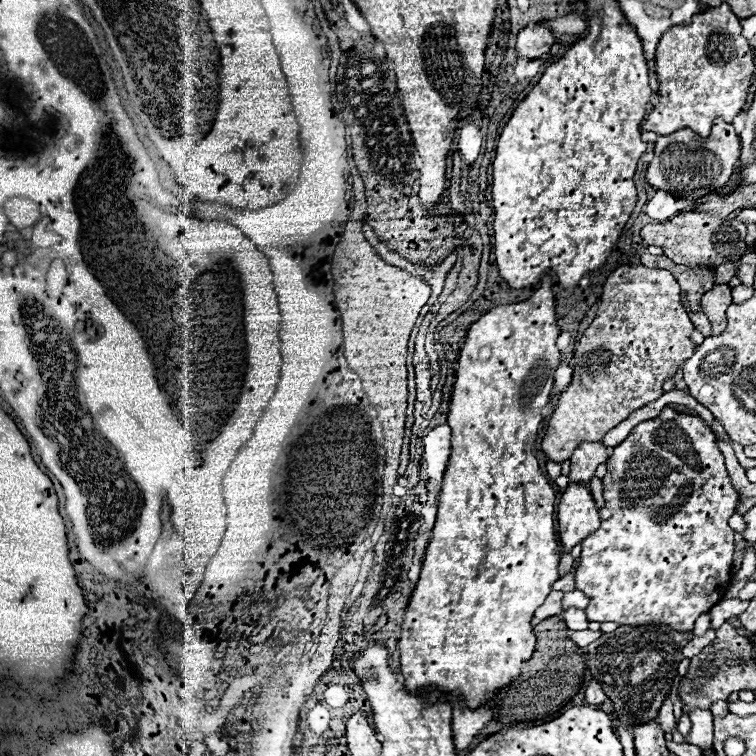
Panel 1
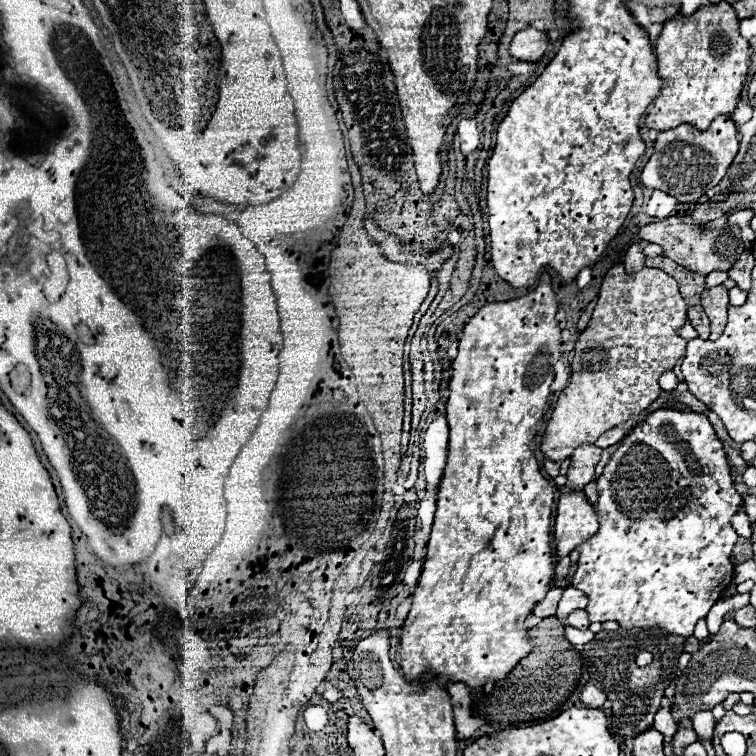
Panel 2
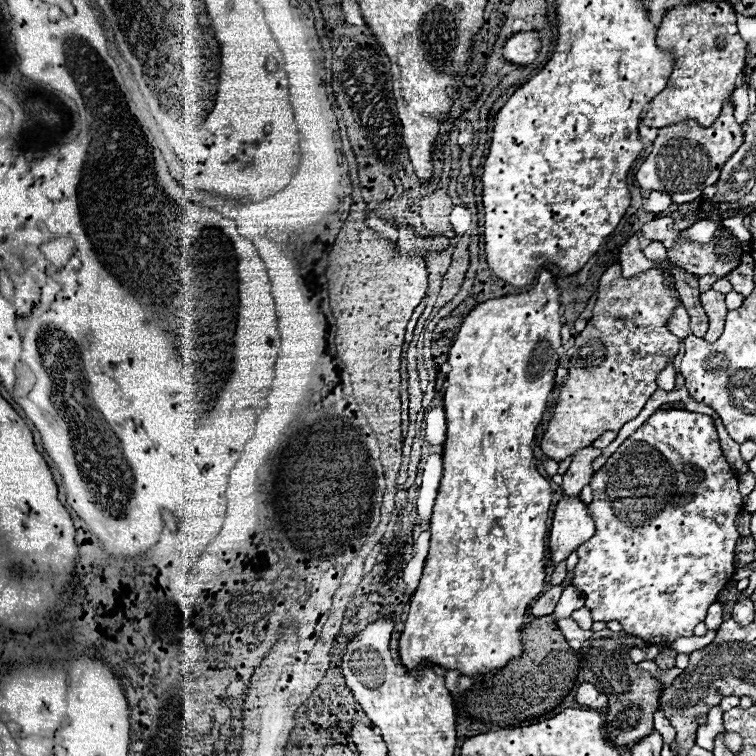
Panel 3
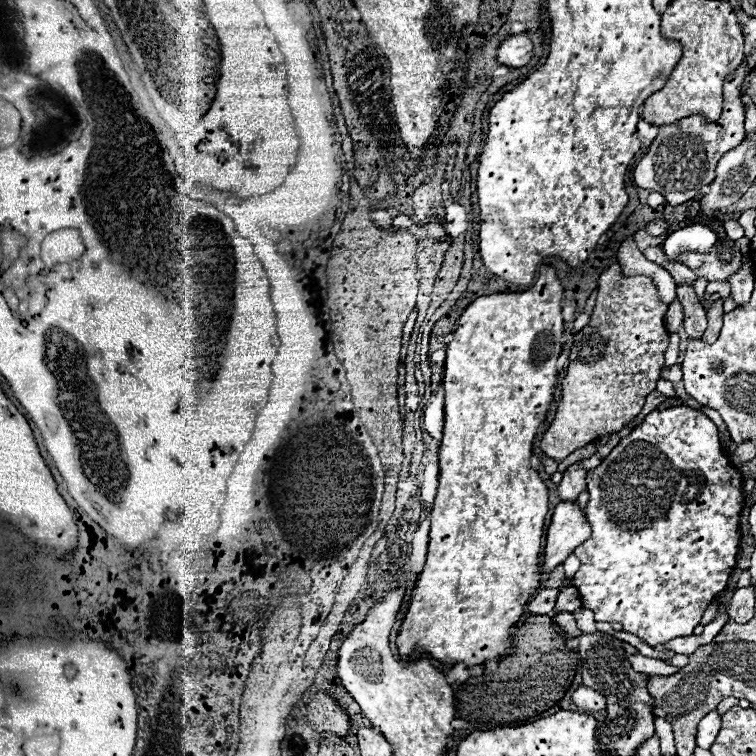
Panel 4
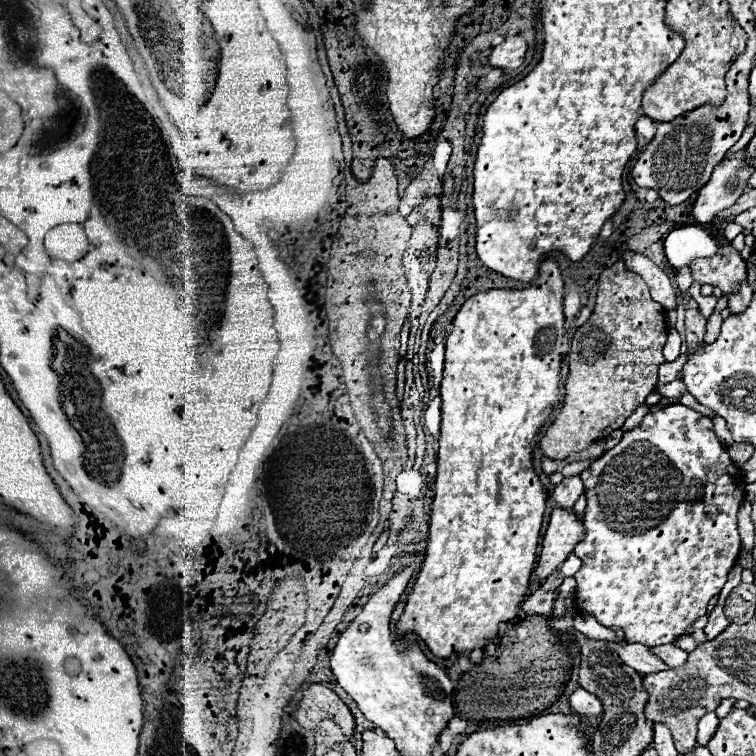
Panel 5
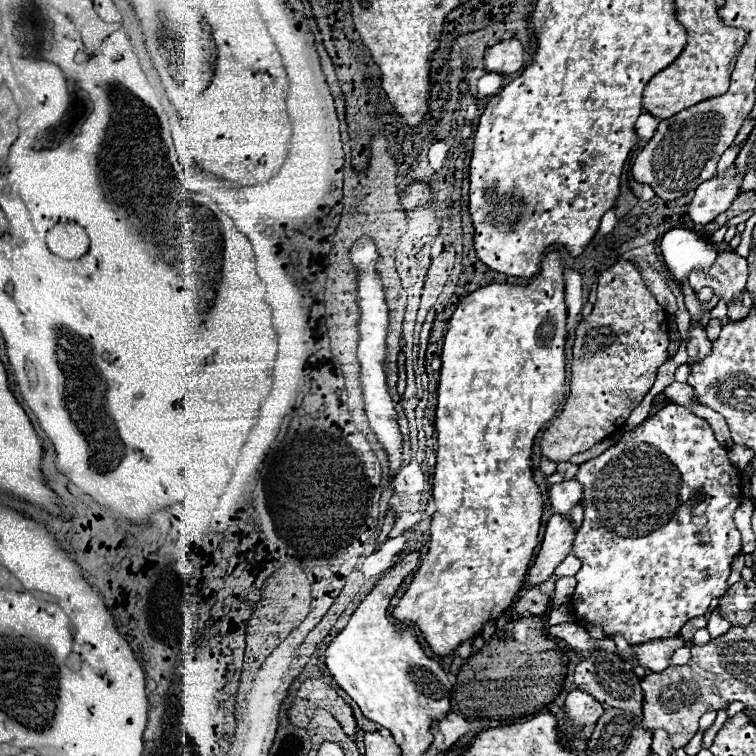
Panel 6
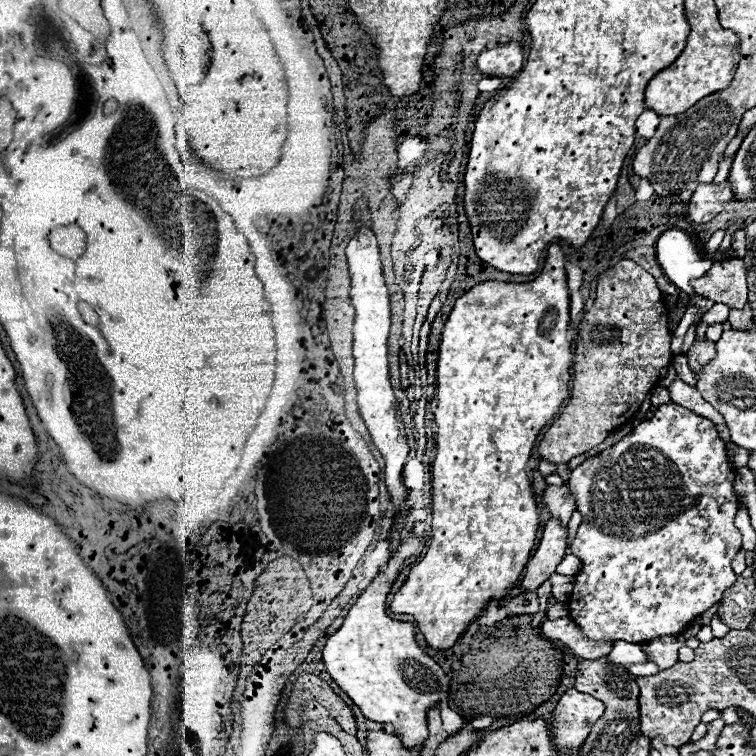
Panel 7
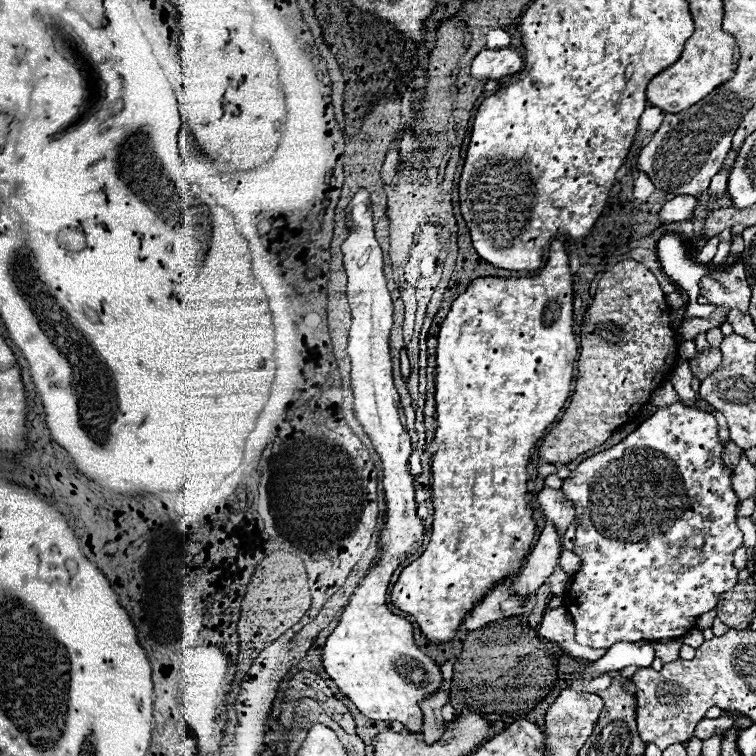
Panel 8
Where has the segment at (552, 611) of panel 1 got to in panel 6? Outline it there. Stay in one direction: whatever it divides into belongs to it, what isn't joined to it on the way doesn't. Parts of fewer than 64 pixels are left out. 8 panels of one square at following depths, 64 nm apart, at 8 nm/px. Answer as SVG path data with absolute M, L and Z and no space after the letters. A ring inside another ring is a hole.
M530 588L512 604L512 612L522 614L522 616L524 614L544 614L548 610L548 602L550 602L548 594L542 594L538 588Z

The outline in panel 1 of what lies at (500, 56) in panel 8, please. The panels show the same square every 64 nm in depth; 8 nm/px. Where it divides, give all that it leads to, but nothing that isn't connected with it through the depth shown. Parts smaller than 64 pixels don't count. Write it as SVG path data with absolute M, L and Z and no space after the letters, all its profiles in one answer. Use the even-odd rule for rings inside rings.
M530 24L522 28L516 36L516 54L520 58L542 58L552 44L556 44L556 38L548 28L540 24Z

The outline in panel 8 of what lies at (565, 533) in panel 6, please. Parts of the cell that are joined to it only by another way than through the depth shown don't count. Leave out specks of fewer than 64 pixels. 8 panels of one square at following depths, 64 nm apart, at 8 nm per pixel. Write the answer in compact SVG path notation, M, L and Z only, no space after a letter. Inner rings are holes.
M546 524L534 550L530 550L530 554L526 556L520 572L508 578L508 588L514 592L514 596L520 596L520 598L534 596L536 590L554 572L560 552L562 552L562 540L554 532L554 526Z

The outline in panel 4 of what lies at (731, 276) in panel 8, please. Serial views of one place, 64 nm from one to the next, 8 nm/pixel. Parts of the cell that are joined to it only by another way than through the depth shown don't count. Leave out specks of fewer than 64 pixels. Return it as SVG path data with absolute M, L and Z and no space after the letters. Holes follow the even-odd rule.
M720 238L714 252L686 252L682 262L690 266L698 278L706 278L708 282L728 282L728 278L742 268L742 254L730 238Z

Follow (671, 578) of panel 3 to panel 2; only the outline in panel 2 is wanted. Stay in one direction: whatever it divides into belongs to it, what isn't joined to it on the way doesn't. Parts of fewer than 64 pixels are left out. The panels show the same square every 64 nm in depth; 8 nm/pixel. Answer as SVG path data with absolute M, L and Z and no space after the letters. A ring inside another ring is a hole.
M660 408L660 410L652 412L642 424L638 424L624 438L624 442L618 446L618 450L608 460L604 472L598 476L596 486L598 486L598 502L594 504L594 512L598 516L600 528L590 540L582 542L576 572L572 576L572 586L582 590L588 596L586 612L590 616L590 622L616 620L622 628L640 628L640 630L660 628L660 630L666 630L668 634L690 638L692 632L694 632L696 622L706 618L708 610L720 600L720 594L724 592L724 588L730 584L730 580L734 576L732 546L734 546L738 534L734 532L730 520L738 512L738 508L742 506L742 496L734 488L730 468L728 468L728 460L726 460L726 454L722 450L722 442L718 440L710 420L704 414L698 414L698 412L680 412L680 410L668 410L668 408Z

